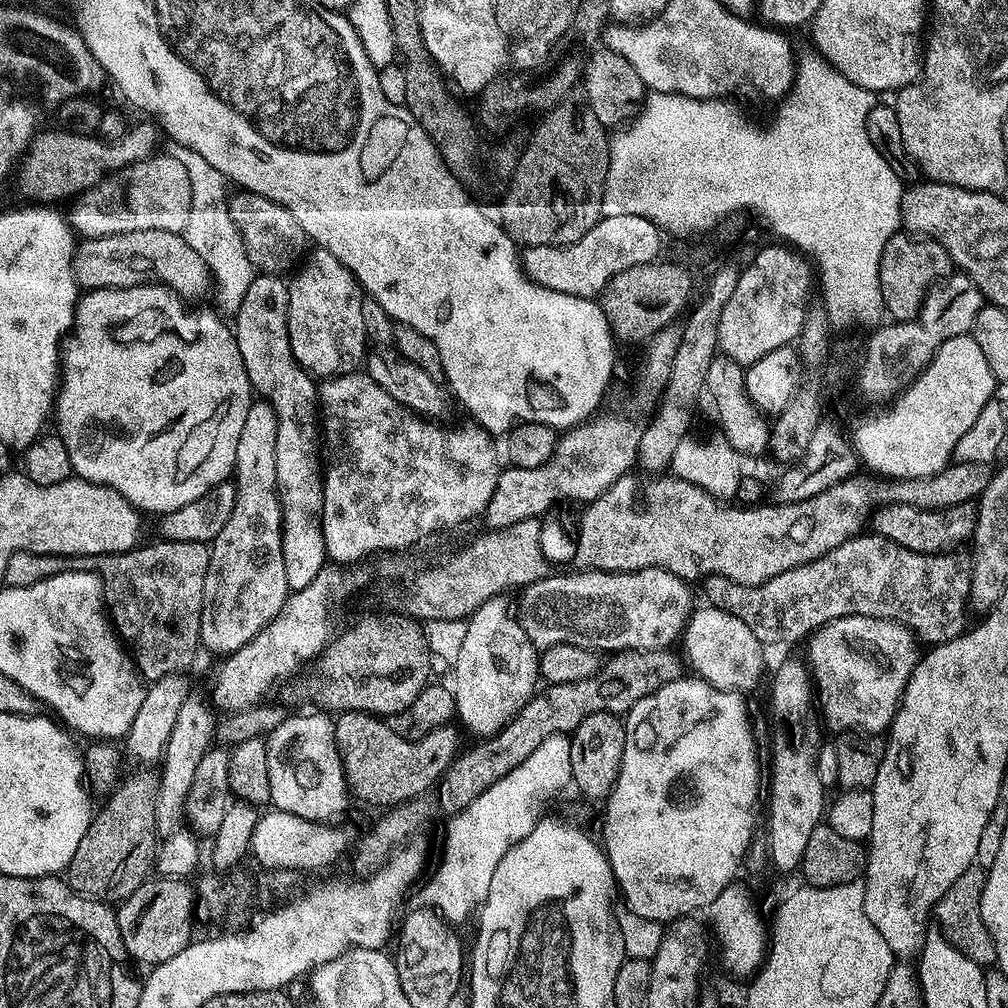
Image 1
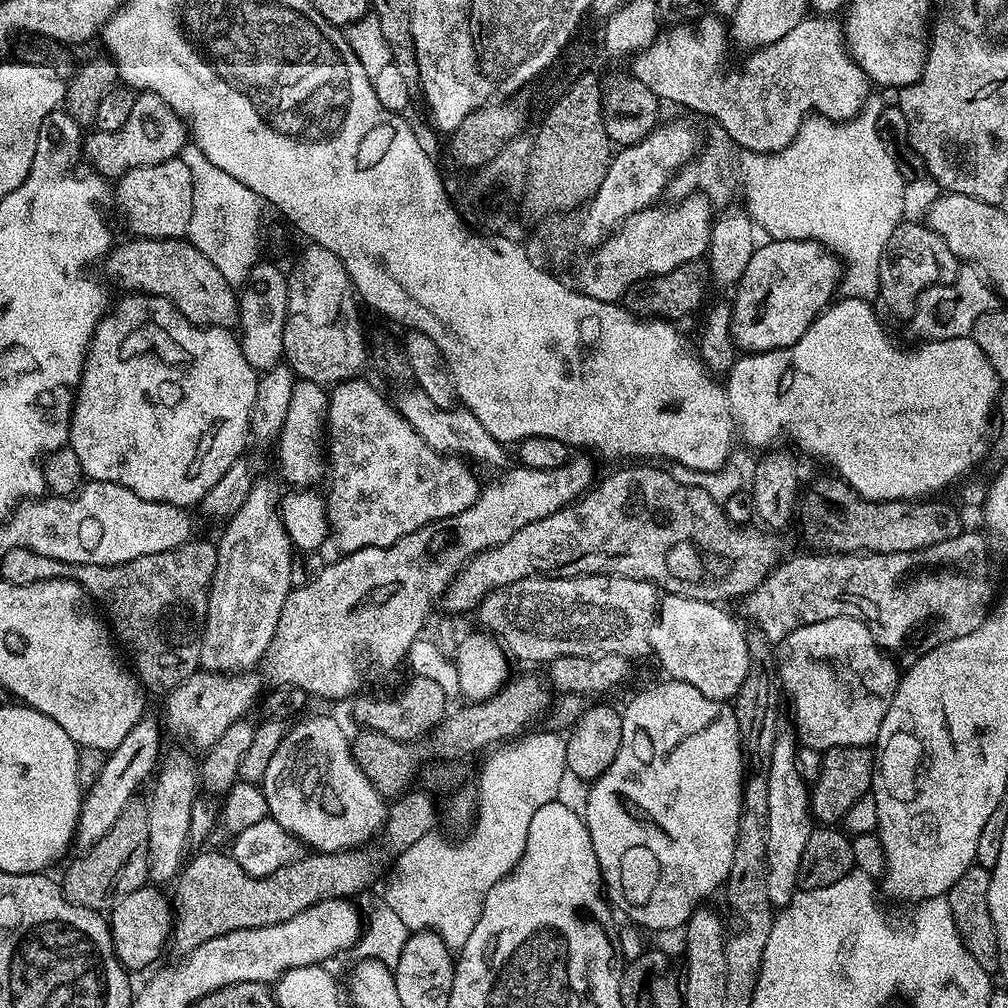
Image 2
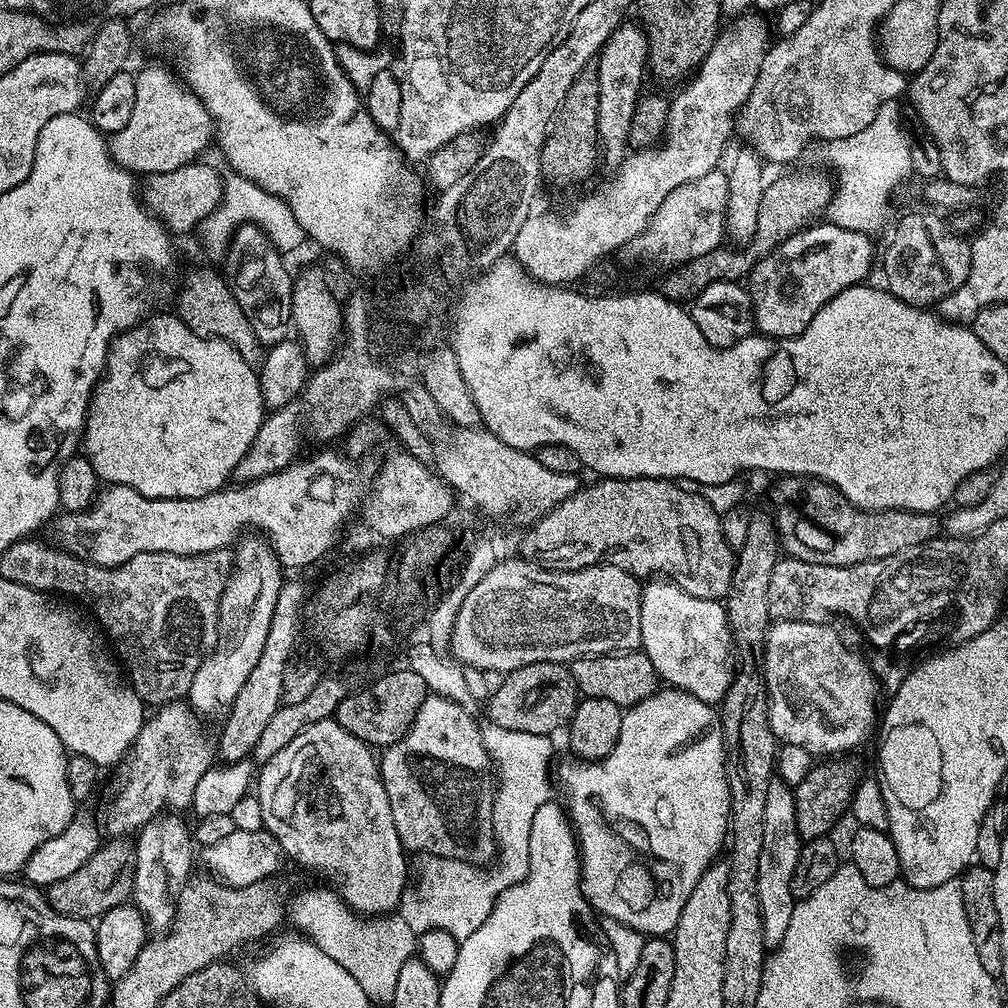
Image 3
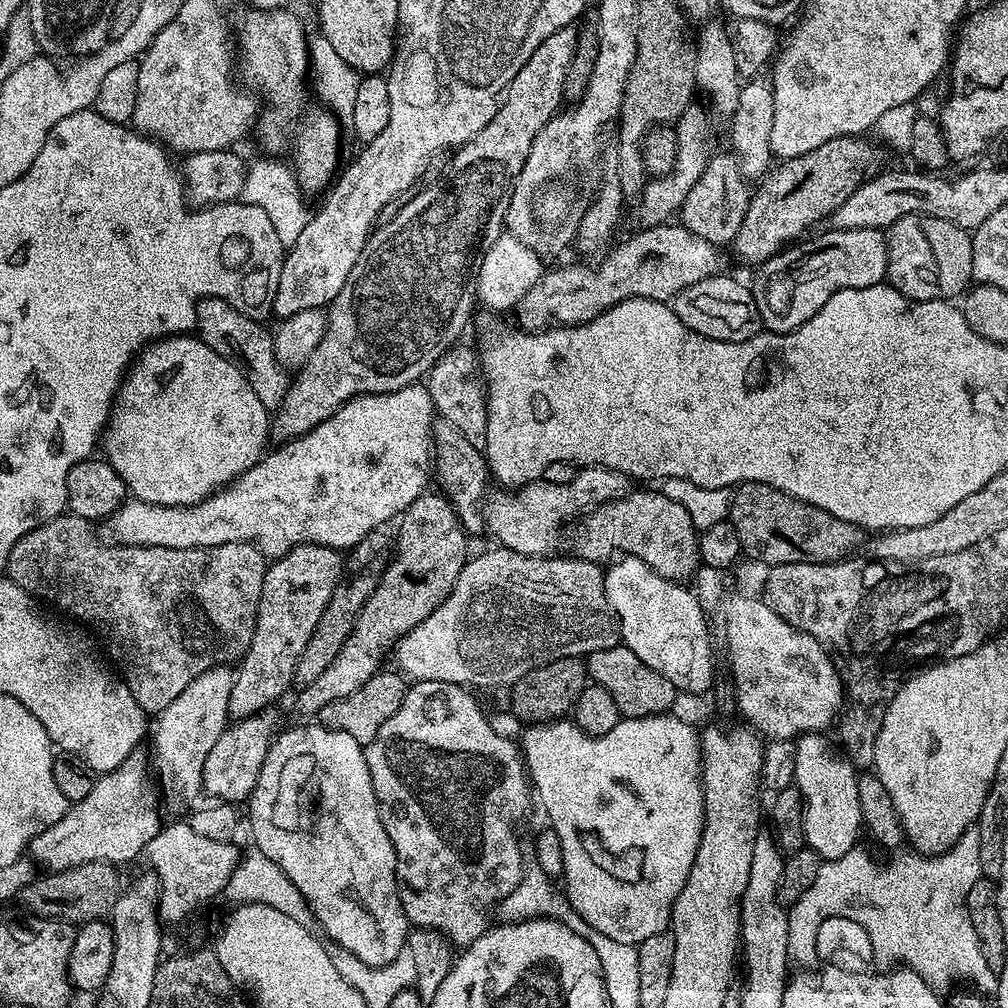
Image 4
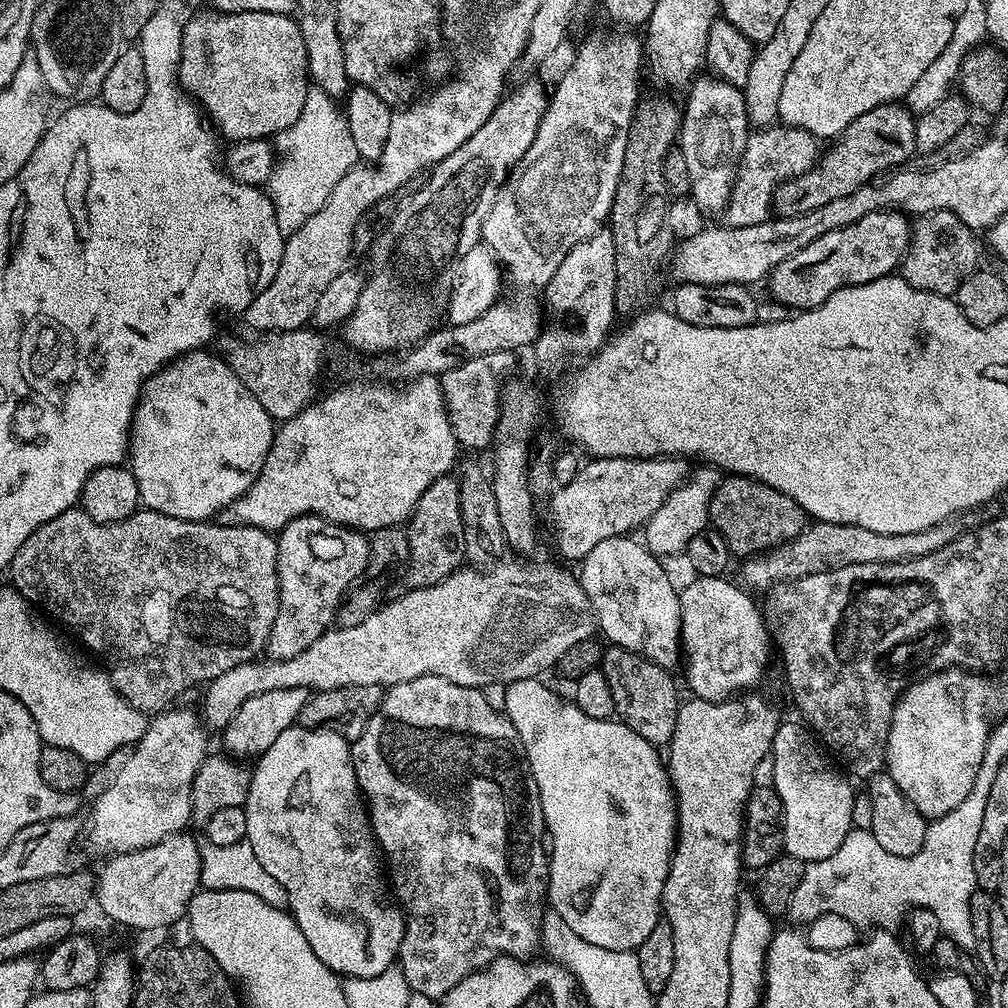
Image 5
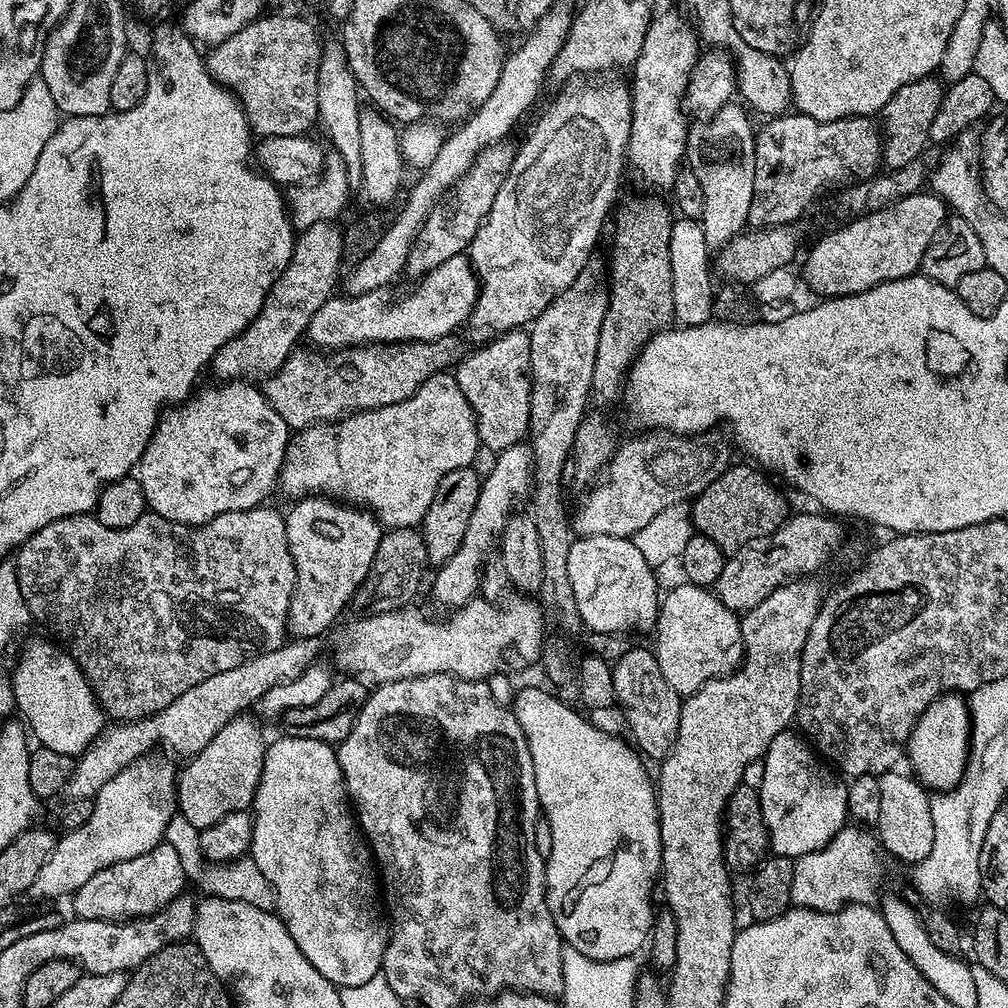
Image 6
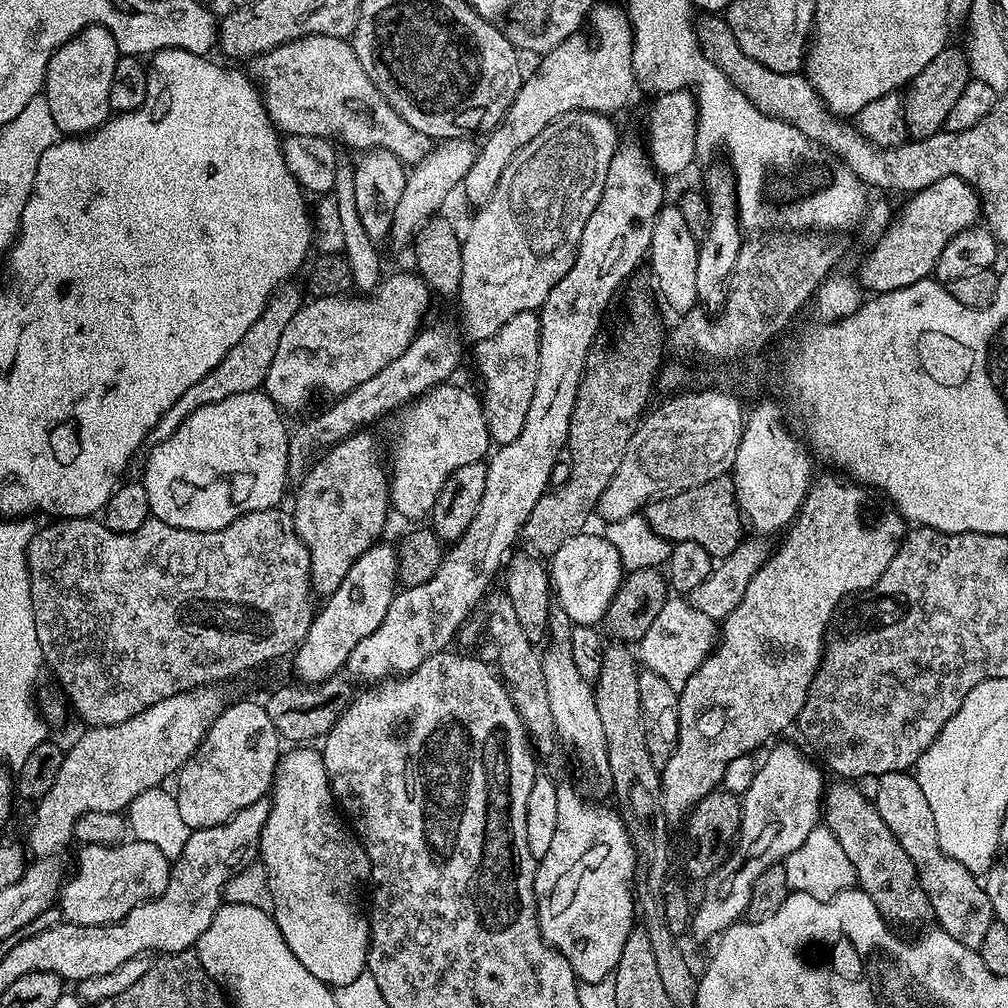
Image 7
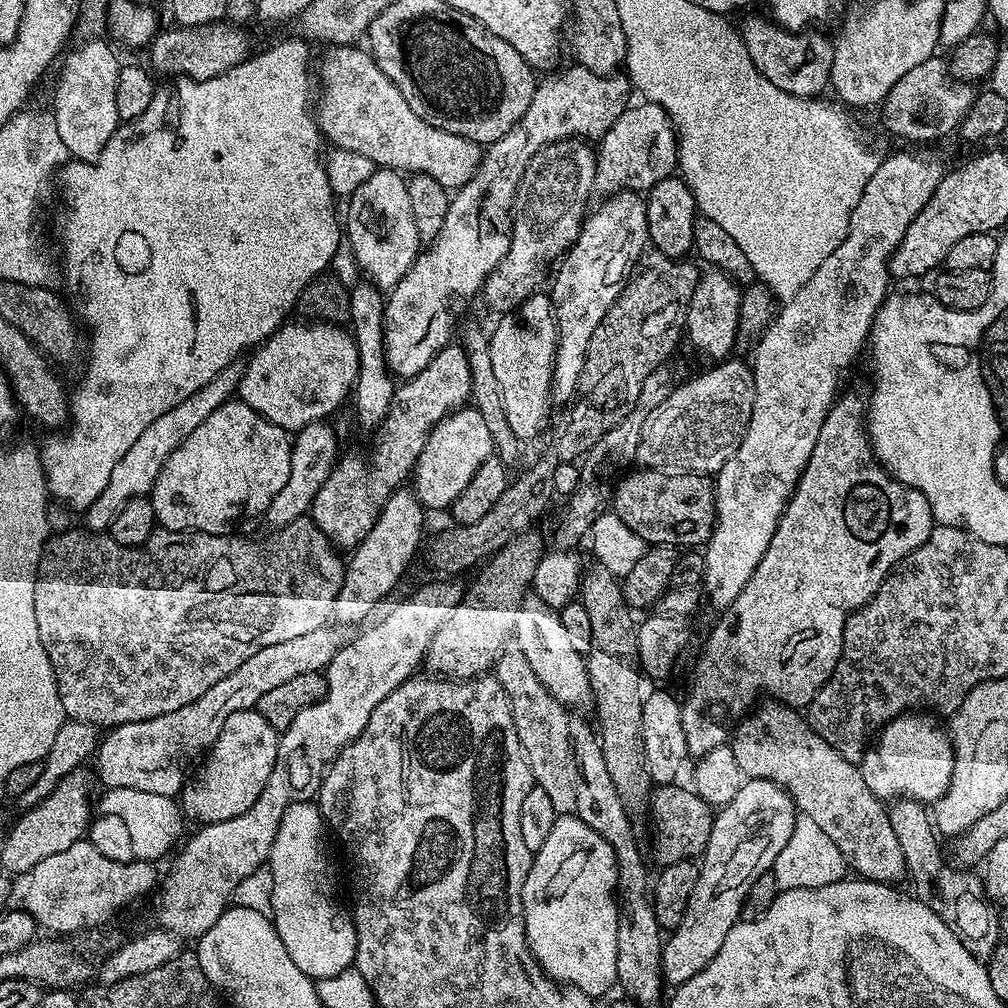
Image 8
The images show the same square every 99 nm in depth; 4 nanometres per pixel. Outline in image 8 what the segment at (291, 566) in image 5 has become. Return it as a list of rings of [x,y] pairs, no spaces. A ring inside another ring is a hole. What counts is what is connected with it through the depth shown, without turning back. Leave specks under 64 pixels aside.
[[[456,342],[446,345],[417,376],[405,379],[397,387],[386,418],[374,432],[376,444],[372,450],[372,464],[367,464],[360,456],[341,455],[312,503],[310,519],[337,549],[353,550],[363,542],[388,497],[405,483],[403,480],[407,476],[409,479],[413,475],[434,428],[442,418],[465,407],[471,398],[470,362],[463,347]]]

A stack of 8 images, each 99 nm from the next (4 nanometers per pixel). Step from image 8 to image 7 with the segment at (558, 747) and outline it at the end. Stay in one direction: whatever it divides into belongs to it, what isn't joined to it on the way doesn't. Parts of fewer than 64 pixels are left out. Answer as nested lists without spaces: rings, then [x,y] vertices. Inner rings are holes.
[[[503,590],[496,591],[491,593],[492,602],[488,606],[488,632],[496,643],[495,663],[498,665],[498,675],[503,680],[504,687],[508,689],[516,713],[524,723],[531,747],[541,757],[552,756],[556,748],[558,749],[558,737],[554,713],[550,710],[550,701],[546,695],[546,678],[542,674],[541,653],[537,645],[532,644],[530,638],[526,638],[526,630],[522,630],[522,625],[518,623],[518,613],[514,611],[514,606],[510,606],[508,593]]]

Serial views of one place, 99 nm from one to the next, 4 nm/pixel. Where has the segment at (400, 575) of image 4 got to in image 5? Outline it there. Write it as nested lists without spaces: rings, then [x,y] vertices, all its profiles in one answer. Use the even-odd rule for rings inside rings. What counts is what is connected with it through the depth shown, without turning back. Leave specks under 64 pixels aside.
[[[449,474],[430,482],[418,498],[416,510],[406,524],[409,552],[406,561],[409,585],[412,588],[426,588],[444,580],[465,563],[464,527],[460,509],[460,481]]]

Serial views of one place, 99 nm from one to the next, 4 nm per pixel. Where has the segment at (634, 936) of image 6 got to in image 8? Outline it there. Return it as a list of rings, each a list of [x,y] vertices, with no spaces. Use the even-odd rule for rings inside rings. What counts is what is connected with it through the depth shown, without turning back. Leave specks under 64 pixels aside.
[[[560,814],[557,815],[549,838],[532,857],[522,892],[525,937],[532,957],[543,966],[547,976],[561,985],[582,990],[593,998],[601,998],[618,984],[617,878],[616,855],[610,842],[606,842],[602,834],[590,830],[590,826],[586,826],[586,822],[582,822],[579,816]]]

